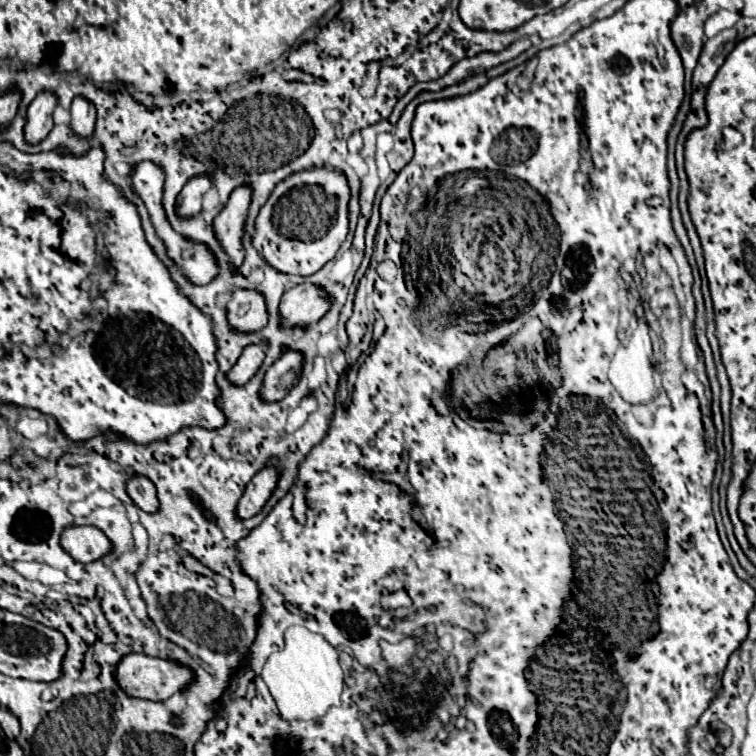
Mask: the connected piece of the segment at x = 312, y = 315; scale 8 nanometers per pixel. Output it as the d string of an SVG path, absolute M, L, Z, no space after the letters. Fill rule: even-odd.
M298 284L286 290L280 298L280 326L282 328L308 328L316 324L326 310L330 308L328 296L312 286L312 284Z

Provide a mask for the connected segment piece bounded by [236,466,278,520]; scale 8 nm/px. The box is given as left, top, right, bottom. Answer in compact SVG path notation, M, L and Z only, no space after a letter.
M266 466L264 470L260 470L250 480L250 484L246 486L242 498L238 500L238 504L236 504L236 516L240 520L256 516L262 510L262 506L266 504L266 500L270 498L276 482L278 482L278 470L276 468Z

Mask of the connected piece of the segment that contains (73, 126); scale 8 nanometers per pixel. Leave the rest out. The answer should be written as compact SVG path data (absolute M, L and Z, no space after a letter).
M76 98L70 108L70 130L74 136L90 138L94 134L94 122L96 122L96 110L90 102L84 98Z

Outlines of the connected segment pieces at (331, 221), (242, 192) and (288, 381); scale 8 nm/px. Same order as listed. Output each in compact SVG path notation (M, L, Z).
M330 168L296 172L282 180L254 220L252 246L268 266L282 274L310 276L334 258L348 234L348 198L346 178Z
M240 186L232 192L228 204L222 208L222 212L214 218L214 236L218 238L222 250L228 254L232 270L236 272L244 260L242 250L242 232L244 232L244 218L246 218L246 206L250 204L250 190L246 186Z
M288 350L280 360L276 360L268 368L268 372L262 380L260 400L264 400L264 402L282 400L286 396L286 392L298 382L300 370L302 370L302 354Z

